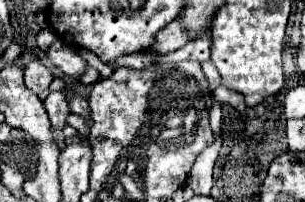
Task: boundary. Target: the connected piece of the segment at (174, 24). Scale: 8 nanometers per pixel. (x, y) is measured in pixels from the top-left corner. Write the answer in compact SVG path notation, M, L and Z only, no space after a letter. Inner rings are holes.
M175 19L165 29L161 29L161 33L157 33L157 45L153 45L153 51L171 53L183 47L187 41L189 41L189 31L181 25L181 19Z

